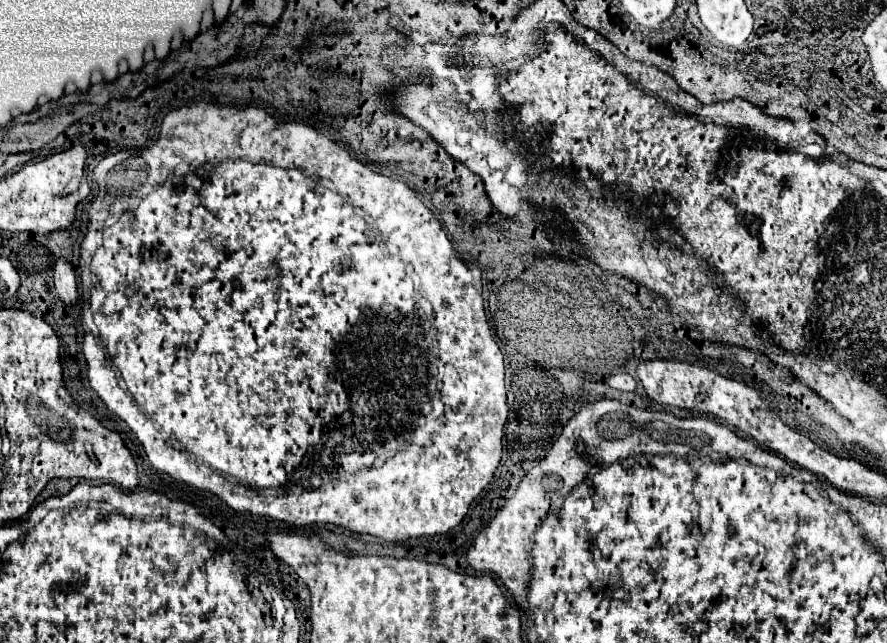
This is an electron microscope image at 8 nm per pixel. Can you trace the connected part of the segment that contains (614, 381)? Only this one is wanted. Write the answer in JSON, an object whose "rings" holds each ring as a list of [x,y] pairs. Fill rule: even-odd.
{"rings":[[[626,373],[610,377],[608,385],[610,385],[612,389],[618,389],[618,391],[634,391],[634,389],[636,389],[636,381],[634,381],[630,375],[626,375]]]}

